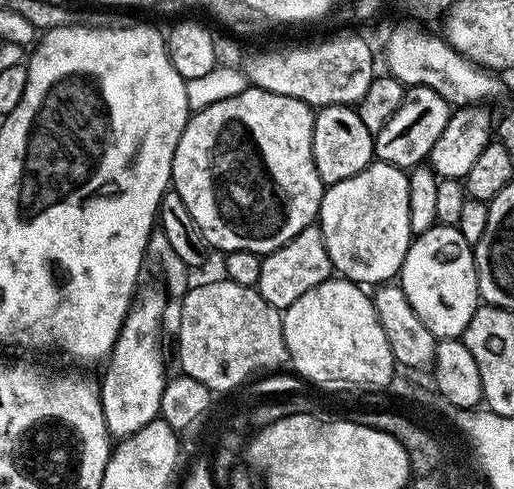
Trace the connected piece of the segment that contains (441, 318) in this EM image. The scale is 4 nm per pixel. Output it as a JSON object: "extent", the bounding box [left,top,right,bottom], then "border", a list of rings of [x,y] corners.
{"extent":[400,224,480,339],"border":[[[436,224],[428,228],[428,232],[417,235],[411,241],[408,252],[404,256],[400,287],[404,296],[408,298],[408,303],[415,310],[416,316],[424,322],[425,327],[436,339],[462,338],[480,305],[478,270],[474,266],[474,246],[468,240],[464,240],[457,226]]]}

